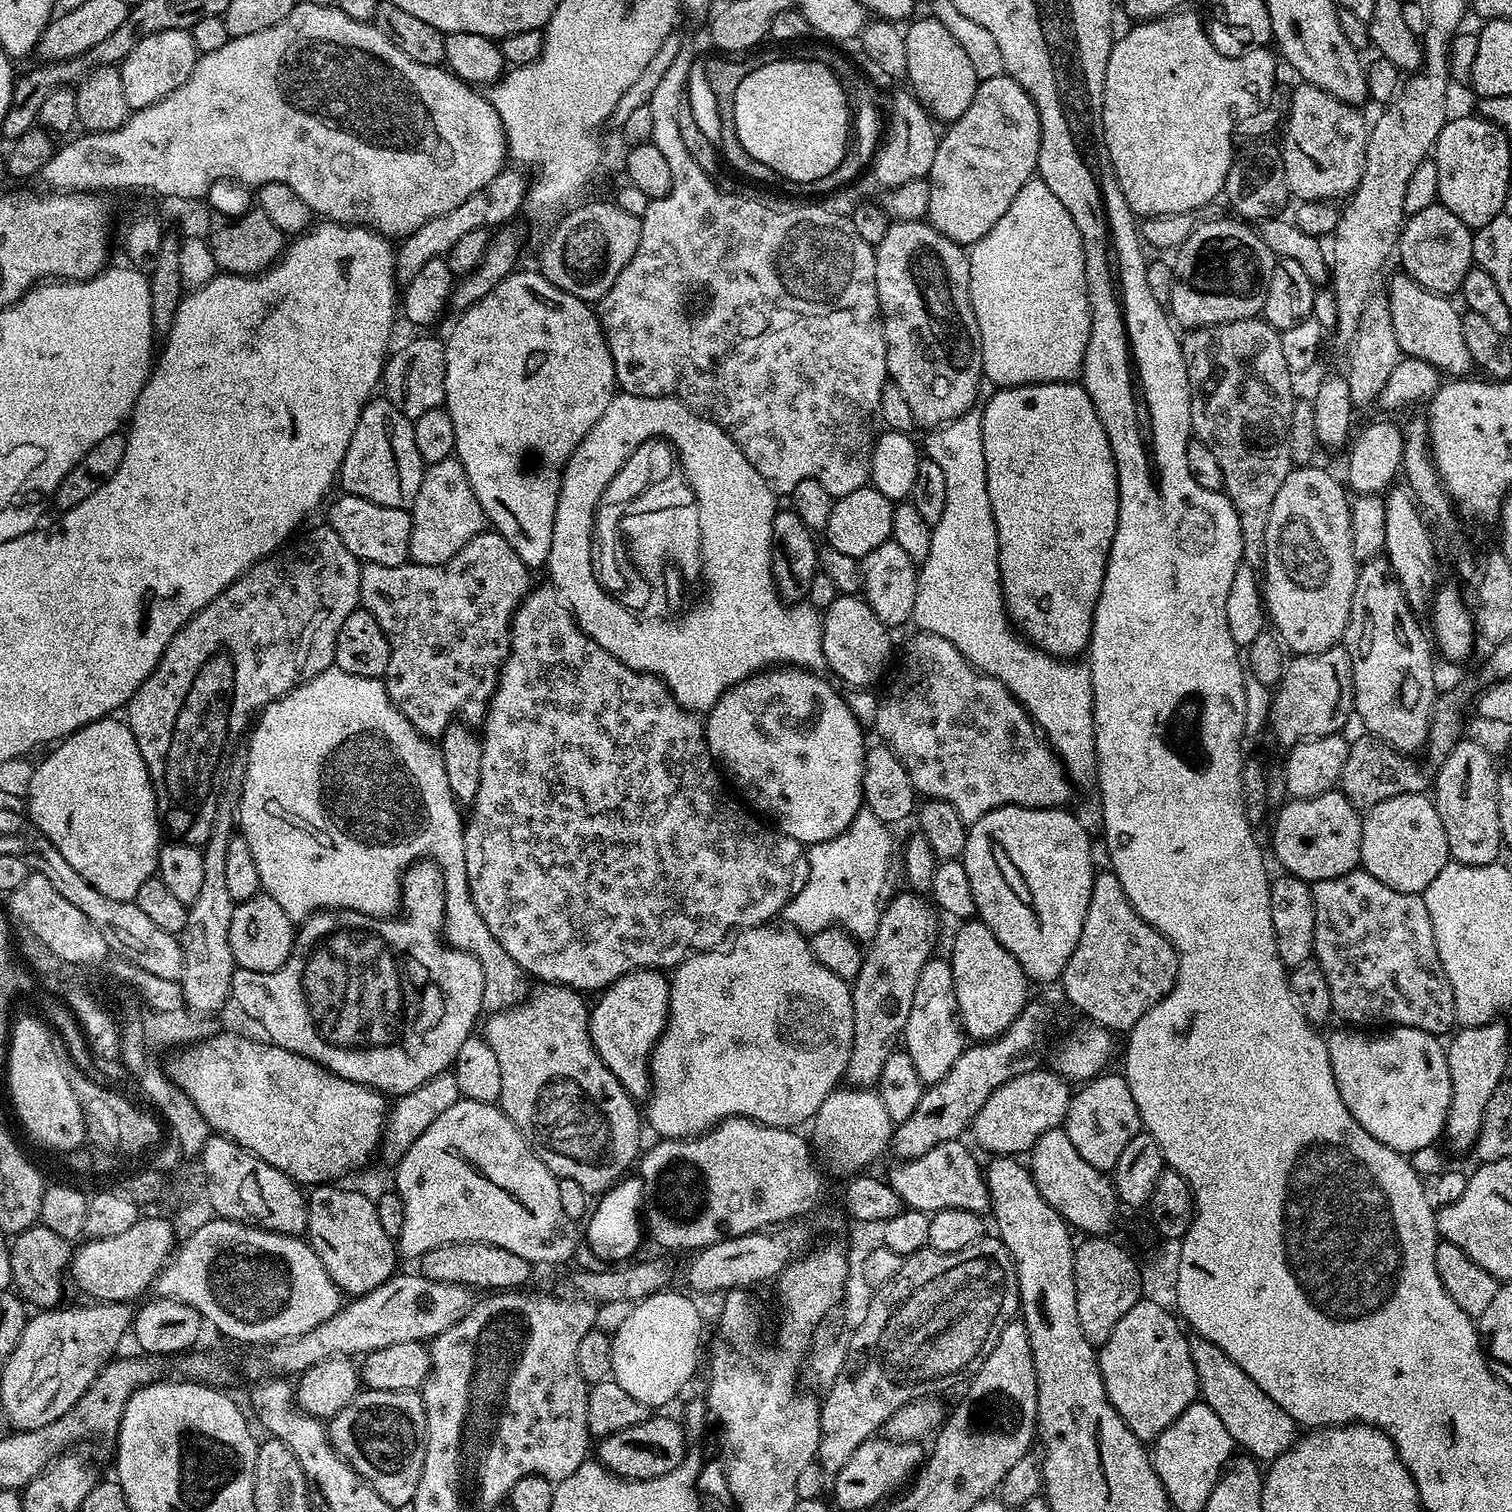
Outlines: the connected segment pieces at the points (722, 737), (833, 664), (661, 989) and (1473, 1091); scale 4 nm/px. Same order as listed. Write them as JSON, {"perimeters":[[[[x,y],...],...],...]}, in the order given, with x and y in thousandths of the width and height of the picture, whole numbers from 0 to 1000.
{"perimeters":[[[[511,440],[506,444],[501,444],[499,447],[495,447],[491,451],[488,451],[484,455],[482,455],[481,457],[478,458],[475,462],[474,466],[468,471],[465,479],[466,487],[468,491],[470,499],[472,503],[474,503],[476,510],[480,514],[481,518],[483,519],[485,522],[487,521],[487,522],[486,522],[486,523],[489,524],[490,527],[495,526],[495,530],[494,529],[494,531],[497,532],[501,538],[506,537],[506,538],[503,538],[507,540],[511,546],[515,546],[515,550],[527,556],[528,558],[536,560],[546,557],[548,555],[557,552],[570,535],[571,531],[570,512],[571,511],[573,491],[571,492],[571,484],[569,482],[569,476],[563,472],[563,467],[539,444],[523,440]]],[[[554,394],[552,398],[549,398],[548,402],[544,405],[544,433],[547,444],[550,444],[558,452],[563,455],[574,455],[582,450],[582,446],[587,442],[587,436],[590,434],[590,421],[587,413],[578,406],[578,403],[574,397],[568,394]]],[[[423,640],[409,647],[399,654],[394,661],[394,665],[392,663],[390,667],[389,681],[396,700],[398,700],[403,710],[411,716],[419,726],[428,726],[431,718],[431,695],[442,677],[442,646],[433,640]]],[[[990,673],[980,679],[966,679],[966,683],[964,682],[960,686],[961,688],[957,688],[956,695],[958,696],[960,726],[954,751],[956,755],[958,753],[958,758],[963,762],[968,762],[970,759],[972,761],[976,757],[980,745],[980,737],[983,737],[983,729],[985,729],[985,724],[988,724],[988,718],[991,718],[992,715],[995,714],[997,709],[995,708],[997,706],[997,680],[993,675],[994,674]]]]}

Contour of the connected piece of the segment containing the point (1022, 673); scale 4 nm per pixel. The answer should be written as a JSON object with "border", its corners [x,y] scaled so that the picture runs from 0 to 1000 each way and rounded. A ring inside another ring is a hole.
{"border":[[[647,269],[643,270],[639,274],[631,276],[628,280],[624,280],[622,283],[616,284],[614,288],[610,291],[610,296],[612,300],[613,304],[620,306],[621,310],[623,310],[624,315],[626,315],[626,335],[623,337],[623,343],[616,347],[616,355],[615,356],[615,366],[611,370],[610,373],[608,374],[606,379],[606,395],[604,396],[604,403],[603,404],[603,412],[606,413],[605,415],[610,418],[620,419],[620,422],[626,422],[634,429],[639,436],[642,437],[647,444],[651,444],[653,447],[660,448],[665,456],[672,462],[675,467],[680,470],[685,481],[688,482],[691,489],[696,493],[696,497],[701,501],[701,505],[704,506],[704,511],[706,511],[707,516],[712,522],[726,521],[725,515],[725,483],[724,483],[724,462],[722,461],[722,446],[720,444],[720,440],[717,438],[704,438],[703,436],[690,431],[688,429],[678,425],[671,417],[671,413],[667,409],[667,405],[664,402],[664,394],[661,387],[661,375],[660,374],[660,351],[657,345],[657,337],[655,335],[655,327],[652,324],[652,300],[649,300],[649,272]]]}

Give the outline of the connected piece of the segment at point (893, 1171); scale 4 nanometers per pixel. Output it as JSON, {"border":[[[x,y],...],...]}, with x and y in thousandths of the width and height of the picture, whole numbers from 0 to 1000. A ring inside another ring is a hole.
{"border":[[[636,753],[621,756],[606,767],[593,768],[591,771],[586,776],[586,781],[600,798],[614,803],[623,800],[636,800],[649,803],[655,798],[649,771]]]}

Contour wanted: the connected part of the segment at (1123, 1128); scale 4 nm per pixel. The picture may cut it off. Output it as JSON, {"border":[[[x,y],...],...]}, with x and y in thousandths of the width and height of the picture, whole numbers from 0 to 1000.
{"border":[[[728,710],[719,715],[715,719],[717,720],[710,724],[702,744],[708,755],[710,755],[710,761],[713,761],[713,763],[716,763],[721,771],[731,776],[737,773],[739,766],[742,766],[742,761],[747,758],[747,753],[755,748],[753,731],[750,731],[750,724],[747,724],[747,718],[743,711],[733,711]]]}

